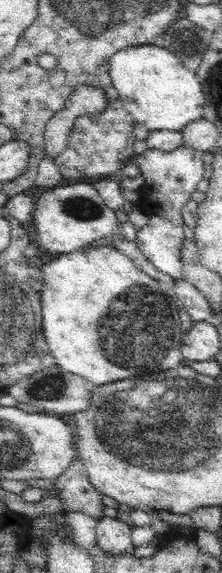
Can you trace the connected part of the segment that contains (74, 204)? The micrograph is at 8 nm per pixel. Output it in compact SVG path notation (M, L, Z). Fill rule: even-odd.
M73 183L73 186L65 186L65 188L55 187L53 192L47 192L37 200L37 210L33 214L37 244L38 246L45 246L47 250L53 250L53 253L67 255L85 247L94 246L98 240L108 240L111 241L108 245L111 249L119 250L147 276L159 281L165 288L173 286L175 280L153 269L134 242L125 237L115 212L103 203L103 198L99 197L95 188L91 188L87 183Z

